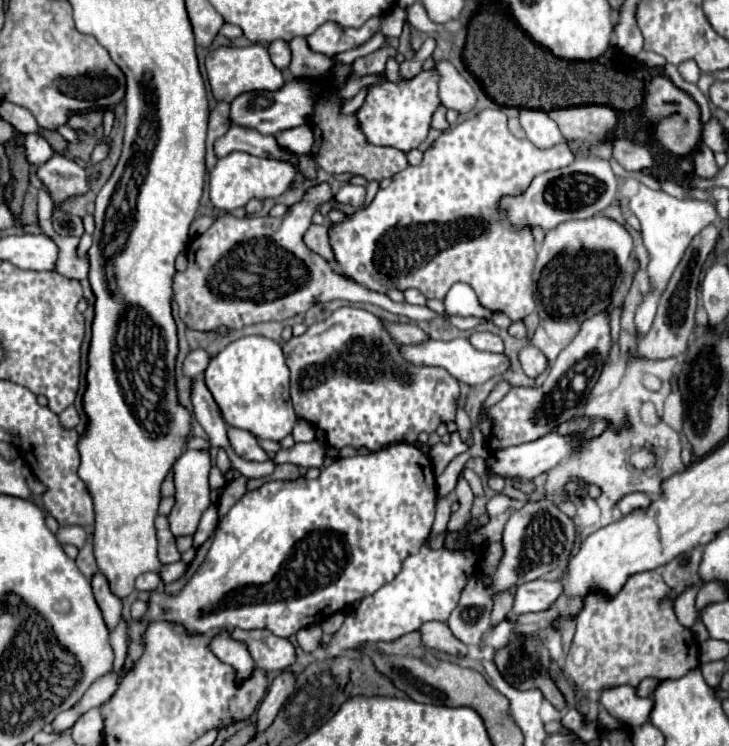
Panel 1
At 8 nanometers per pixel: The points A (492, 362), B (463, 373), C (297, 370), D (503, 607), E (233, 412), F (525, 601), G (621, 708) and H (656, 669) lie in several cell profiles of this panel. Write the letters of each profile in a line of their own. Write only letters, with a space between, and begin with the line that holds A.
A B
C
D
E
F
G
H

